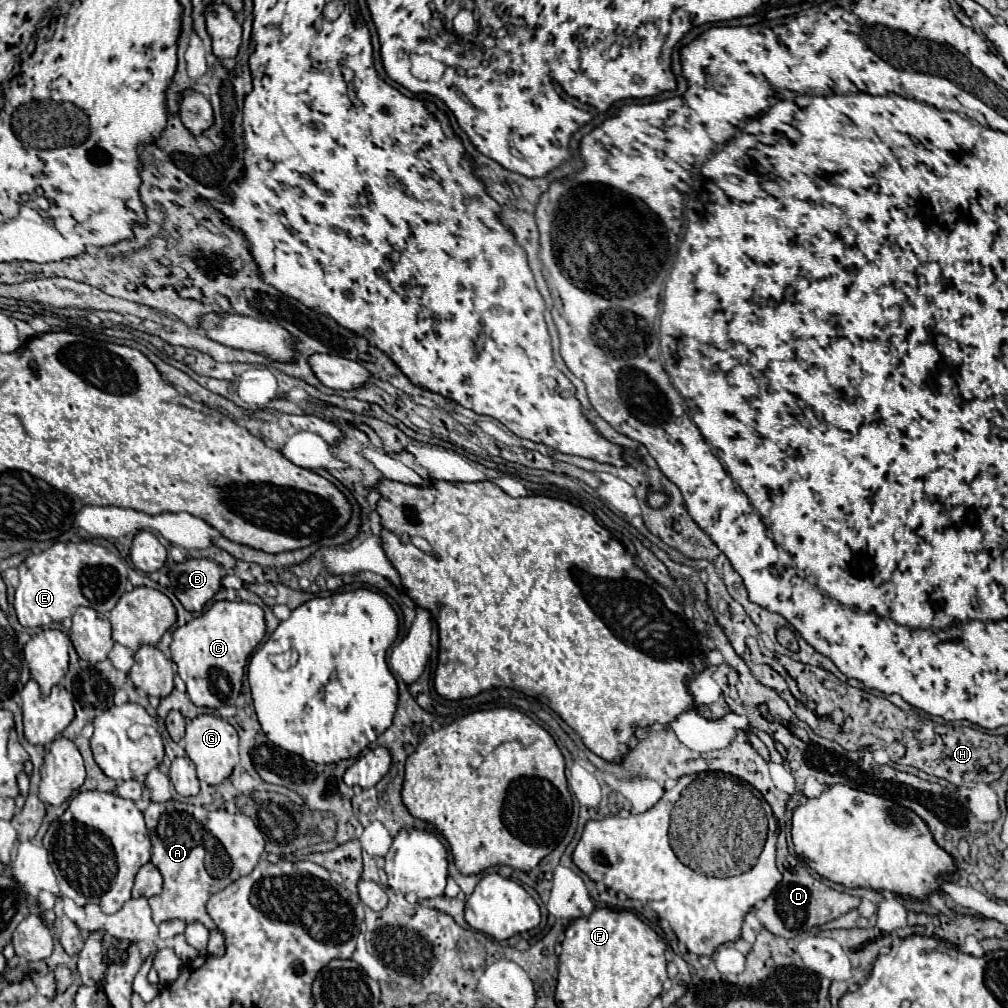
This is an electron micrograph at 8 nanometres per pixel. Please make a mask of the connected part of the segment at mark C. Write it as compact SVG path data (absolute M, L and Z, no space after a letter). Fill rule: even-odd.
M215 602L201 616L173 630L171 660L177 664L177 674L187 684L187 694L193 704L217 708L221 704L235 704L241 692L243 668L251 652L265 636L263 610L249 602Z

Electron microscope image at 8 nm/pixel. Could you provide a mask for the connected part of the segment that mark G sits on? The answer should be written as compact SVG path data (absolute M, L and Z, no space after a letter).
M201 714L187 722L187 734L185 734L185 752L191 758L191 762L197 766L197 778L215 786L221 784L231 770L239 764L239 752L237 752L237 730L223 718Z

